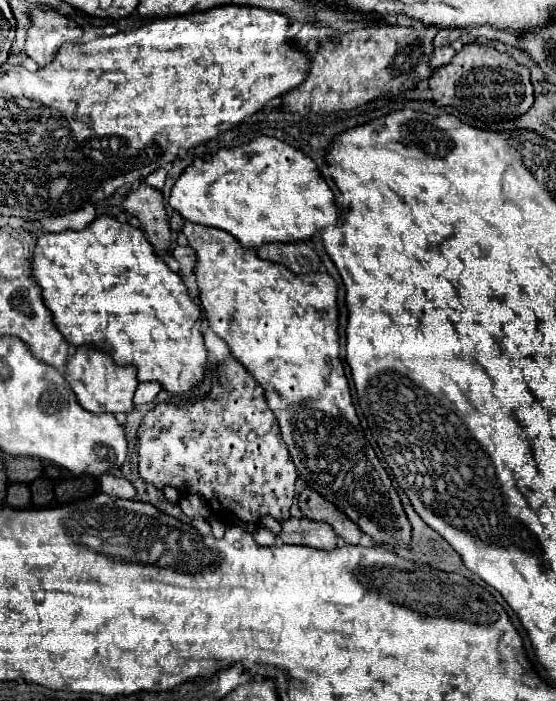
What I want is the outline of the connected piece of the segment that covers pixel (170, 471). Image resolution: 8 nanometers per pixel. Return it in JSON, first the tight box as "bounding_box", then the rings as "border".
{"bounding_box":[137,358,297,532],"border":[[[227,358],[219,374],[221,384],[205,400],[181,408],[157,404],[145,414],[137,432],[139,474],[159,490],[173,486],[201,494],[217,520],[255,532],[265,514],[277,520],[289,516],[297,470],[255,378],[235,358]]]}

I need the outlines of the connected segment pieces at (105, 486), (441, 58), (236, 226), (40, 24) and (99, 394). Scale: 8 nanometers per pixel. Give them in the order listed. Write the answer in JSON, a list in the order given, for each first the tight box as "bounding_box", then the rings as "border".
[{"bounding_box":[99,472,135,498],"border":[[[111,472],[99,476],[99,490],[113,498],[135,498],[133,484],[127,478]]]},{"bounding_box":[431,44,455,68],"border":[[[447,44],[447,46],[441,46],[441,48],[435,48],[433,50],[433,56],[431,56],[431,66],[433,68],[439,68],[439,66],[443,66],[443,64],[447,64],[451,58],[455,56],[455,48],[451,46],[451,44]]]},{"bounding_box":[169,136,337,248],"border":[[[259,136],[241,148],[221,148],[215,154],[195,158],[173,184],[169,206],[189,222],[233,234],[247,248],[259,248],[265,242],[309,240],[317,230],[337,224],[333,192],[321,178],[315,162],[293,146],[271,136]]]},{"bounding_box":[25,8,81,66],"border":[[[33,8],[31,10],[31,28],[27,34],[27,44],[25,44],[25,52],[29,58],[33,58],[39,66],[47,66],[59,46],[65,42],[81,42],[81,26],[73,20],[63,16],[61,12],[53,10],[53,8]]]},{"bounding_box":[65,346,137,414],"border":[[[79,346],[73,356],[69,356],[65,366],[65,380],[77,396],[77,402],[95,414],[101,412],[131,412],[133,410],[133,394],[137,388],[137,370],[135,366],[119,366],[113,362],[109,354],[95,346]]]}]

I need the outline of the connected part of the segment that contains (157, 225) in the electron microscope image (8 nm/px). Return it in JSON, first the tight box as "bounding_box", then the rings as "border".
{"bounding_box":[123,182,171,250],"border":[[[141,182],[127,194],[123,208],[141,220],[141,230],[155,246],[155,250],[169,250],[171,234],[167,224],[167,212],[163,204],[163,194],[157,188]]]}

